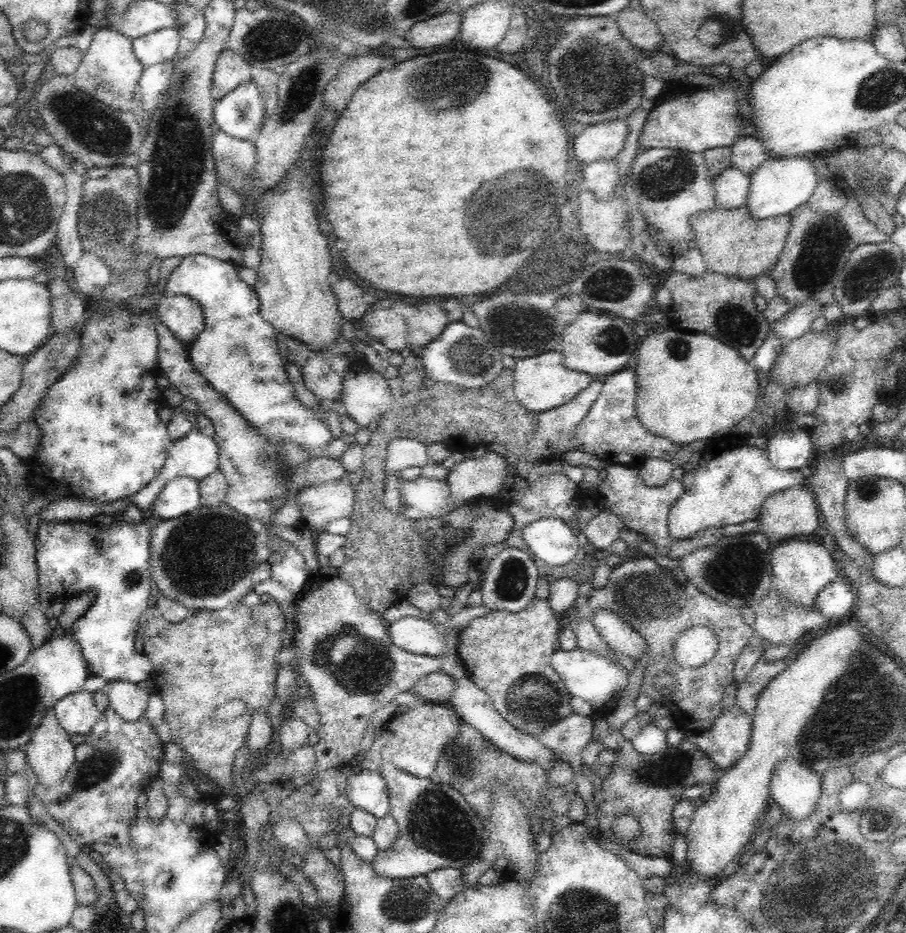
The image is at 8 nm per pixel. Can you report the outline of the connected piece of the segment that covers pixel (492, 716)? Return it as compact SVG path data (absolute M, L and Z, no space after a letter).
M452 676L452 680L455 686L449 705L458 712L458 715L464 722L476 728L493 746L496 746L502 752L510 754L513 758L518 758L525 762L536 762L547 770L554 768L554 764L558 762L558 757L554 755L552 750L542 745L539 739L540 736L520 732L510 722L507 722L494 709L494 705L492 705L488 694L484 690L481 690L481 688L478 688L469 676L458 680Z

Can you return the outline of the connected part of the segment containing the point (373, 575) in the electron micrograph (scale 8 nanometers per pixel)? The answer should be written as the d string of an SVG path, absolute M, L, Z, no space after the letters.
M416 355L406 358L404 363L398 367L398 376L388 379L390 389L392 389L392 408L386 410L378 421L376 421L376 429L371 432L370 441L364 445L364 464L362 466L361 481L356 485L356 495L354 498L351 526L345 534L345 543L343 544L345 561L338 568L337 572L342 580L354 587L356 594L368 604L370 610L384 612L396 602L405 600L408 591L416 584L428 582L434 584L431 576L423 570L423 558L425 557L425 548L427 542L434 536L434 533L445 525L440 516L426 517L421 519L409 519L398 513L392 513L388 507L384 506L383 493L386 483L385 460L387 457L387 446L396 437L406 437L406 398L408 392L414 390L414 384L420 388L426 388L432 384L432 379L425 371L421 356Z

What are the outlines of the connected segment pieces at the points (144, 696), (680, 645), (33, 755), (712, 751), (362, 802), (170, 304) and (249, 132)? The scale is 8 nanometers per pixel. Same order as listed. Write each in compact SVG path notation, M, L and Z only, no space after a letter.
M112 681L104 687L110 706L124 721L143 720L150 693L129 681Z
M690 626L678 634L673 646L680 665L699 667L706 664L718 650L716 633L707 626Z
M49 709L34 730L26 748L27 767L34 771L41 786L60 782L75 762L76 746L58 723L54 710Z
M735 705L724 710L710 730L689 739L721 769L728 770L748 751L752 722L753 716Z
M362 769L346 780L346 793L355 808L362 808L376 816L384 818L389 813L389 794L378 769Z
M164 291L157 302L158 320L162 321L176 338L190 346L204 330L204 313L199 302L184 294Z
M252 79L216 101L213 117L226 134L240 140L256 141L264 122L264 101Z

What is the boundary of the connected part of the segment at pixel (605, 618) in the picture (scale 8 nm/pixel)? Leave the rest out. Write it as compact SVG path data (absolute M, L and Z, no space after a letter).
M602 609L593 614L591 621L612 650L635 660L640 659L644 652L648 651L644 636L632 630L632 626L628 626L620 615Z

